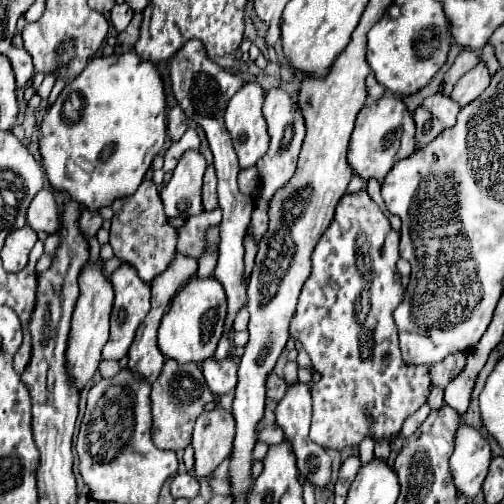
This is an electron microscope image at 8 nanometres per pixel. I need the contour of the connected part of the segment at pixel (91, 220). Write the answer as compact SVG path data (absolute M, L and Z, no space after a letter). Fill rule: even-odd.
M82 209L80 213L80 229L84 233L84 237L96 235L96 231L102 227L102 217L100 211L90 211L90 209Z

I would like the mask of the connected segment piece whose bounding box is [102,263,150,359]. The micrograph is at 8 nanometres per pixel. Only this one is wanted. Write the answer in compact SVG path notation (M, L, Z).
M122 263L114 273L112 273L112 285L114 285L114 307L112 307L112 317L110 317L110 339L106 341L102 349L102 359L122 359L128 353L128 347L134 341L138 325L144 321L144 317L150 311L150 285L140 281L136 269L132 265Z

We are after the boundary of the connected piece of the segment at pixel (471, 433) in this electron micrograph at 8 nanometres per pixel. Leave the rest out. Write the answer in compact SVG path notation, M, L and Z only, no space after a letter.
M460 425L456 431L456 449L450 457L450 469L460 493L472 499L480 489L492 461L490 445L472 425Z

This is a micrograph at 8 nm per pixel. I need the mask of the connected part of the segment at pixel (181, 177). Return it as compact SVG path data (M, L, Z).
M188 151L178 161L170 181L160 191L168 217L196 217L204 213L202 175L206 161L198 151Z

